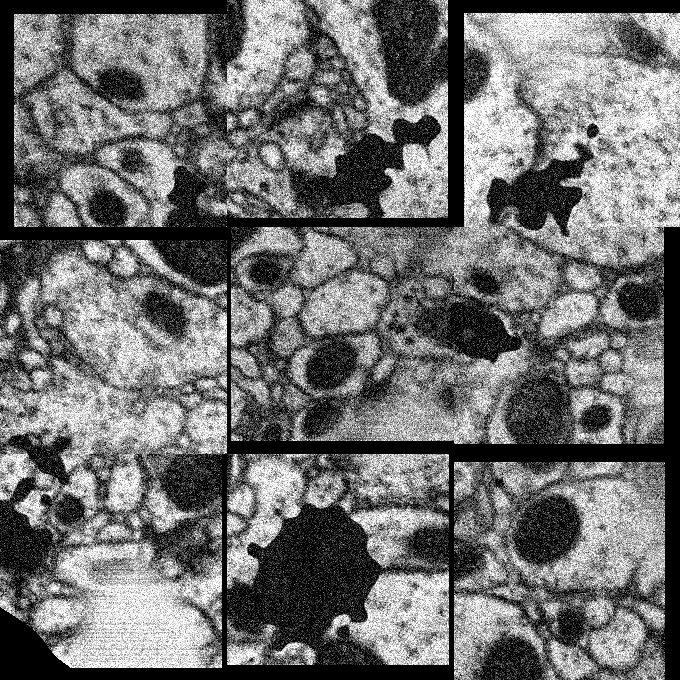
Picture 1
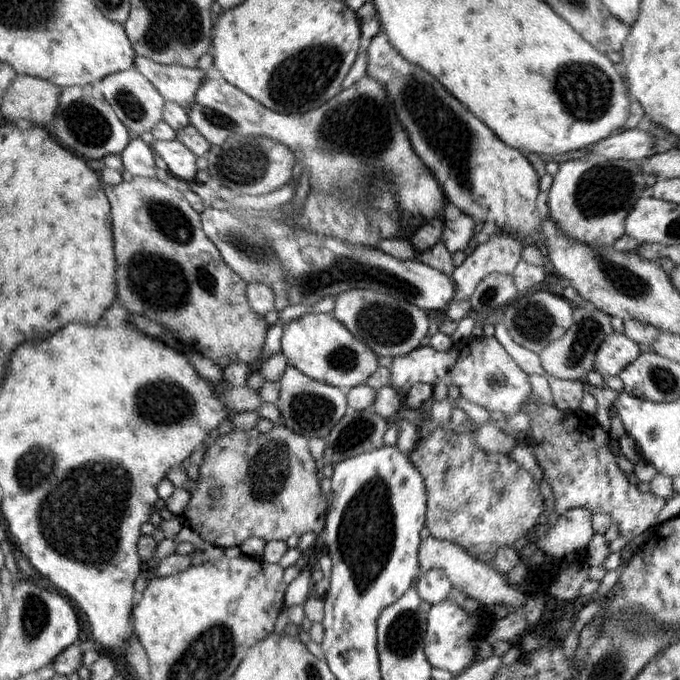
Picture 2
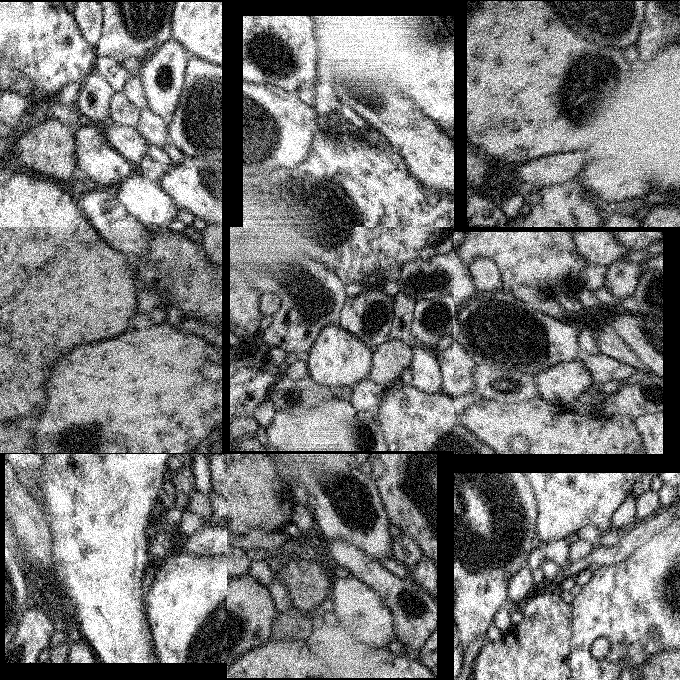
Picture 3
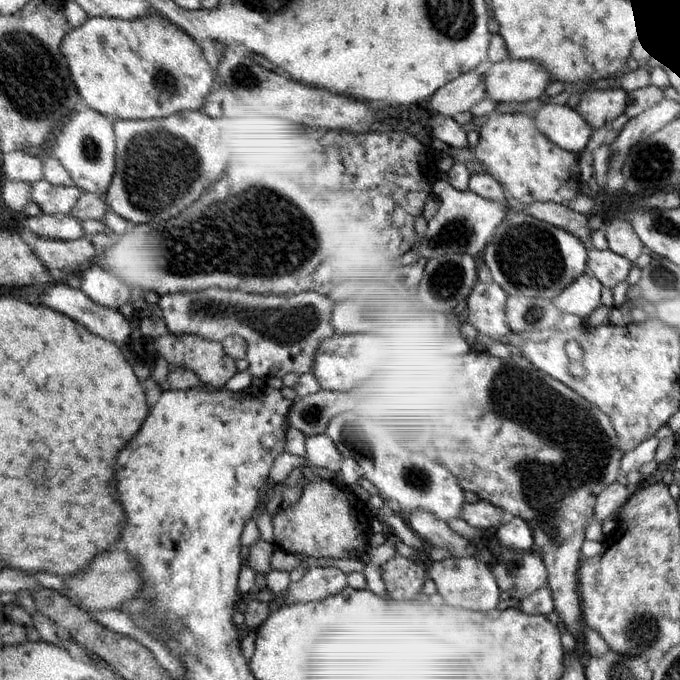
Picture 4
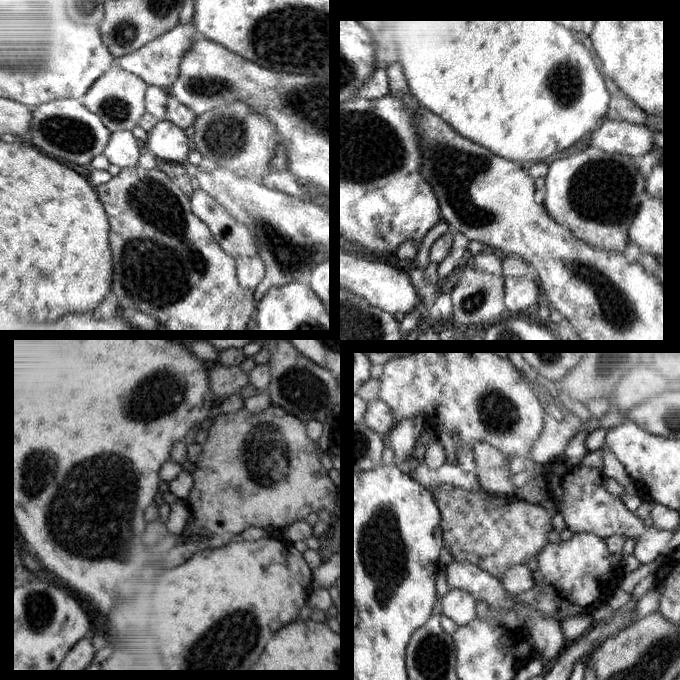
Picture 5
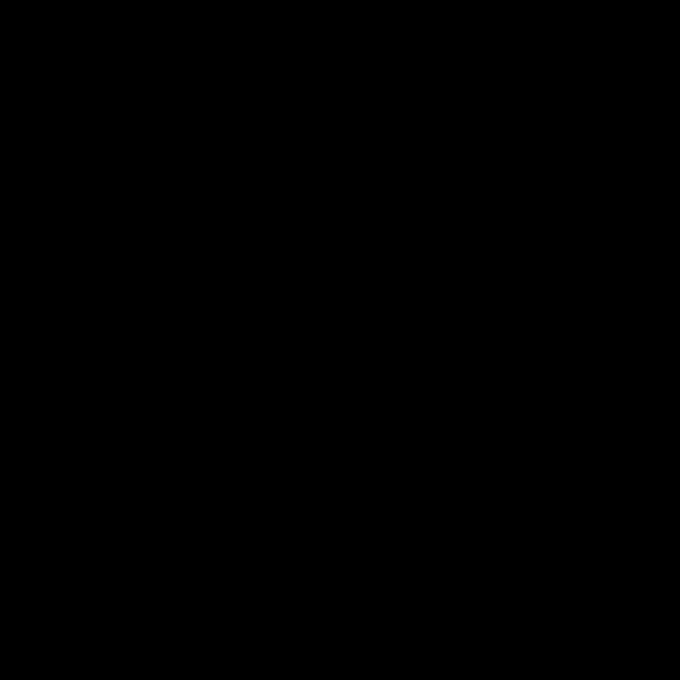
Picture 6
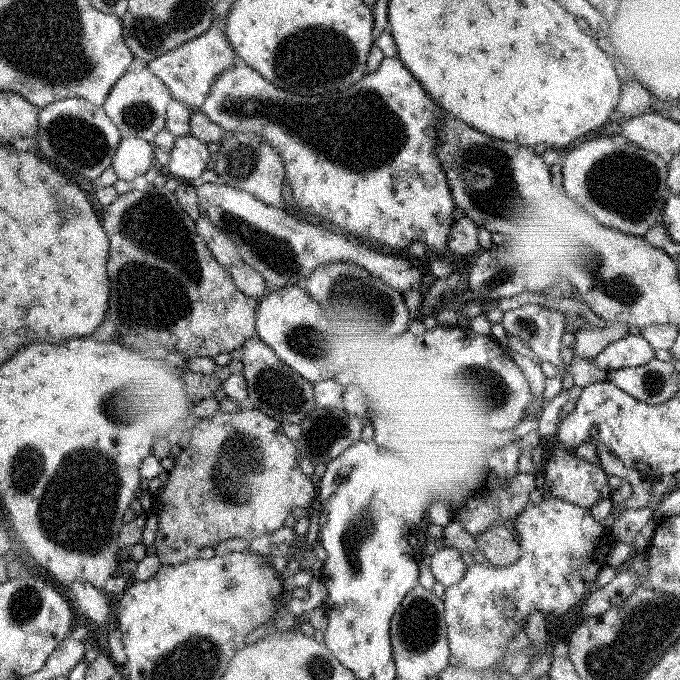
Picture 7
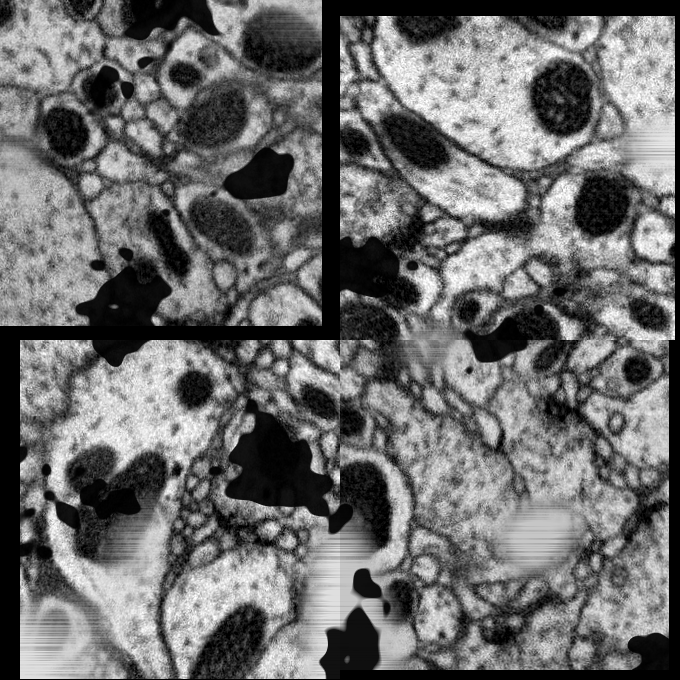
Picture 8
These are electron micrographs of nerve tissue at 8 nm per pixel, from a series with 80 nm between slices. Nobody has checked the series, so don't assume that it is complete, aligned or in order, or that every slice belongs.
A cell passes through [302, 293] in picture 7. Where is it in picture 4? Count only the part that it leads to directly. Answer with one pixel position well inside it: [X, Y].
[343, 363]

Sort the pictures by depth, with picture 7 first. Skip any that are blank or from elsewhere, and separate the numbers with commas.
7, 5, 2, 8, 1, 3, 4

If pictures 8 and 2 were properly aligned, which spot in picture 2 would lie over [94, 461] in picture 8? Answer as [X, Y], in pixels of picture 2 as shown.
[46, 459]

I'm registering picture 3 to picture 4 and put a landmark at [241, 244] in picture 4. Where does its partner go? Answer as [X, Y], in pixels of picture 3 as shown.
[311, 222]

